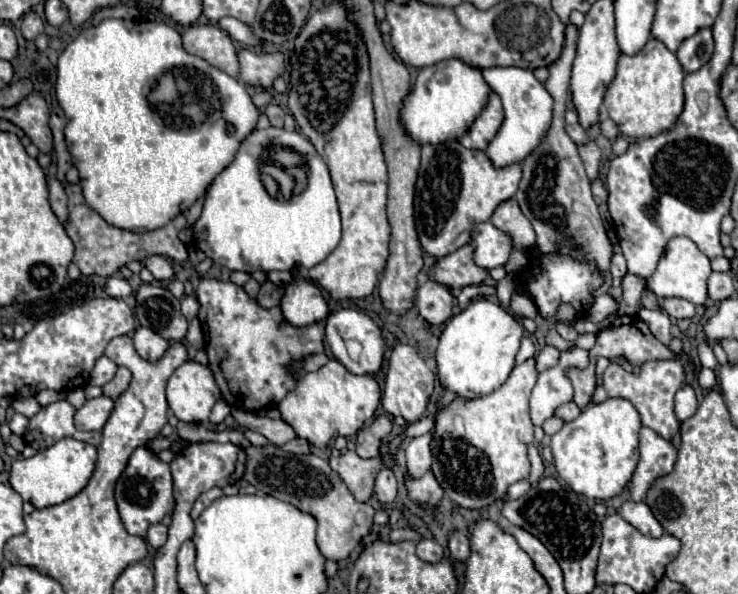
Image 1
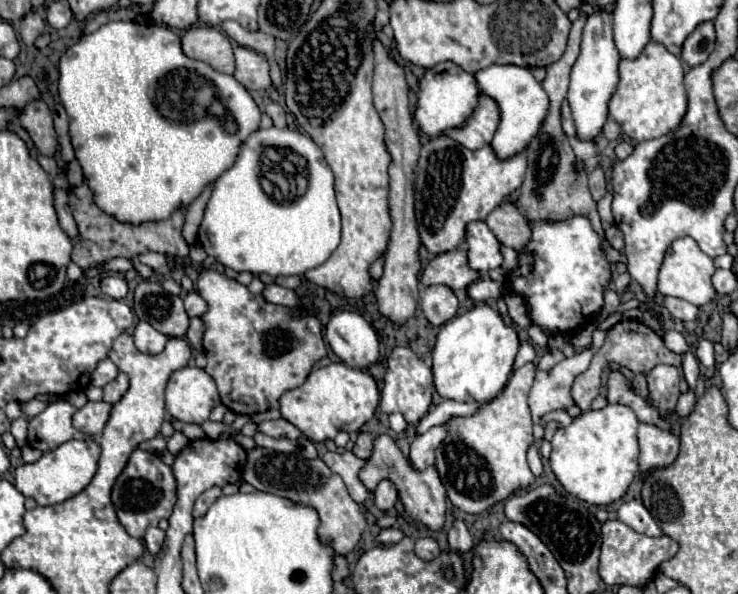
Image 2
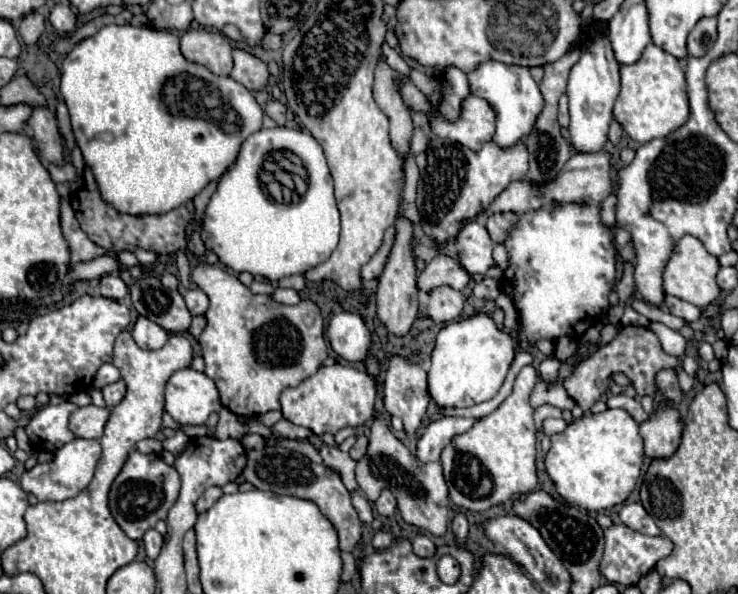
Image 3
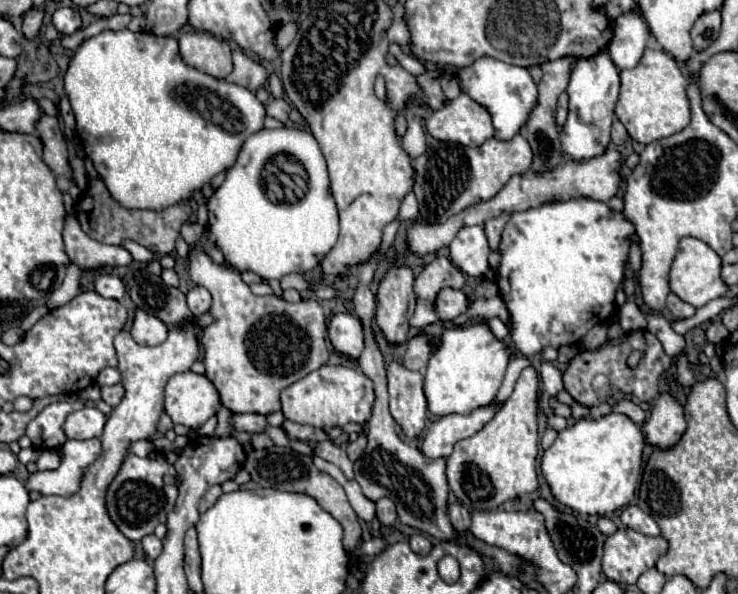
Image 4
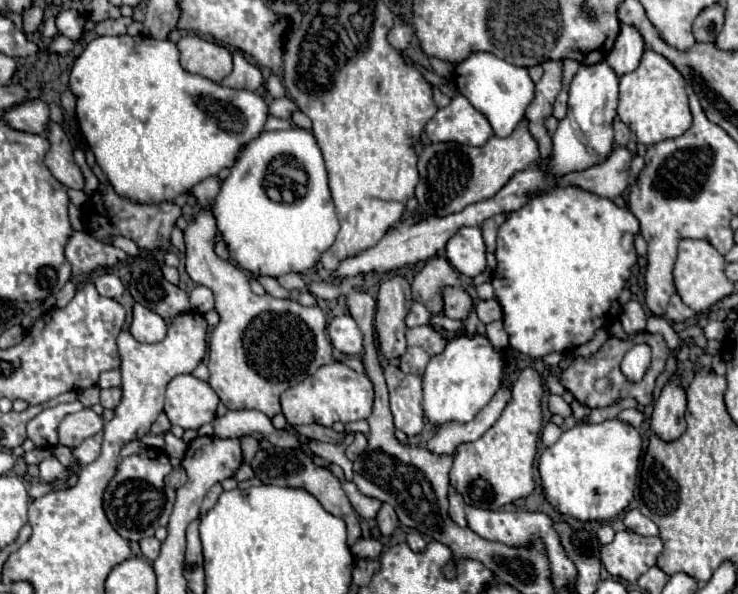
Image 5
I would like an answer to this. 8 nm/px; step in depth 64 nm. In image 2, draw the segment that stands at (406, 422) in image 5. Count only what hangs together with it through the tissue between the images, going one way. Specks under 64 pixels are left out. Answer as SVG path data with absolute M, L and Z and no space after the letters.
M398 346L388 356L388 368L384 378L384 390L380 398L380 410L386 414L400 412L408 424L418 424L418 420L428 412L428 406L432 402L434 382L432 382L432 370L424 364L422 358L418 358L410 348Z

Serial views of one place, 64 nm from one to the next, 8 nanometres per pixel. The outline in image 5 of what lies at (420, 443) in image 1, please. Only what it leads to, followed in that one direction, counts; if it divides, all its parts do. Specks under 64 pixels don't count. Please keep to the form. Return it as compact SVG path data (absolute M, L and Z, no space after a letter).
M504 386L494 394L494 398L476 414L474 420L470 420L468 424L456 424L452 420L452 424L442 424L440 428L436 428L434 436L428 440L426 448L432 454L454 454L456 446L462 442L472 442L478 440L502 414L504 406L510 402L510 390L506 390Z

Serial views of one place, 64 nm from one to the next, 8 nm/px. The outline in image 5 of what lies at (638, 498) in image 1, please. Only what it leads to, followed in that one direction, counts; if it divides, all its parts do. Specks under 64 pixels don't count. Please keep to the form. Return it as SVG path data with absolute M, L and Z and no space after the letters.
M672 376L672 380L662 388L660 398L654 402L654 412L650 420L650 428L660 440L672 442L684 434L686 420L686 392L678 386L678 376Z

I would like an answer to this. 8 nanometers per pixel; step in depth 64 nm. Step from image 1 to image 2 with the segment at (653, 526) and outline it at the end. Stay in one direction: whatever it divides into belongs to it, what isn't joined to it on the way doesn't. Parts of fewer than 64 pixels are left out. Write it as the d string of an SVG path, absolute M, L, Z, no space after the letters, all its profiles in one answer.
M640 500L624 502L618 508L618 520L622 520L624 524L628 524L630 528L634 528L640 534L646 534L646 536L662 536L660 526L656 524L656 520L650 516L650 512L646 510L646 506Z

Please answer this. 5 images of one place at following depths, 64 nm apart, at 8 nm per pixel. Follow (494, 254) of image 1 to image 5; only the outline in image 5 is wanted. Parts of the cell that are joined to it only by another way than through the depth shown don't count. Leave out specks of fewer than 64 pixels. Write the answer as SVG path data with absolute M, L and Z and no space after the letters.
M460 228L450 242L446 244L448 262L462 274L474 278L486 270L486 244L482 238L482 230L476 228Z

